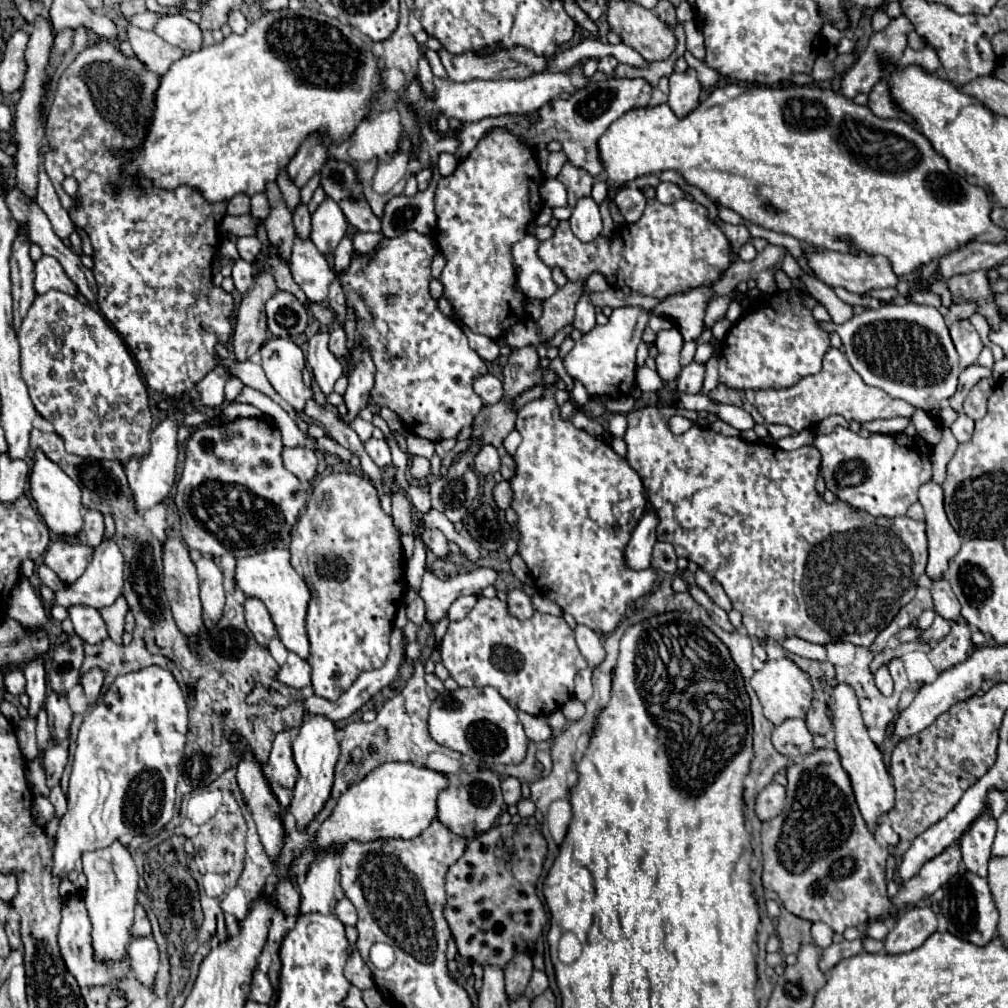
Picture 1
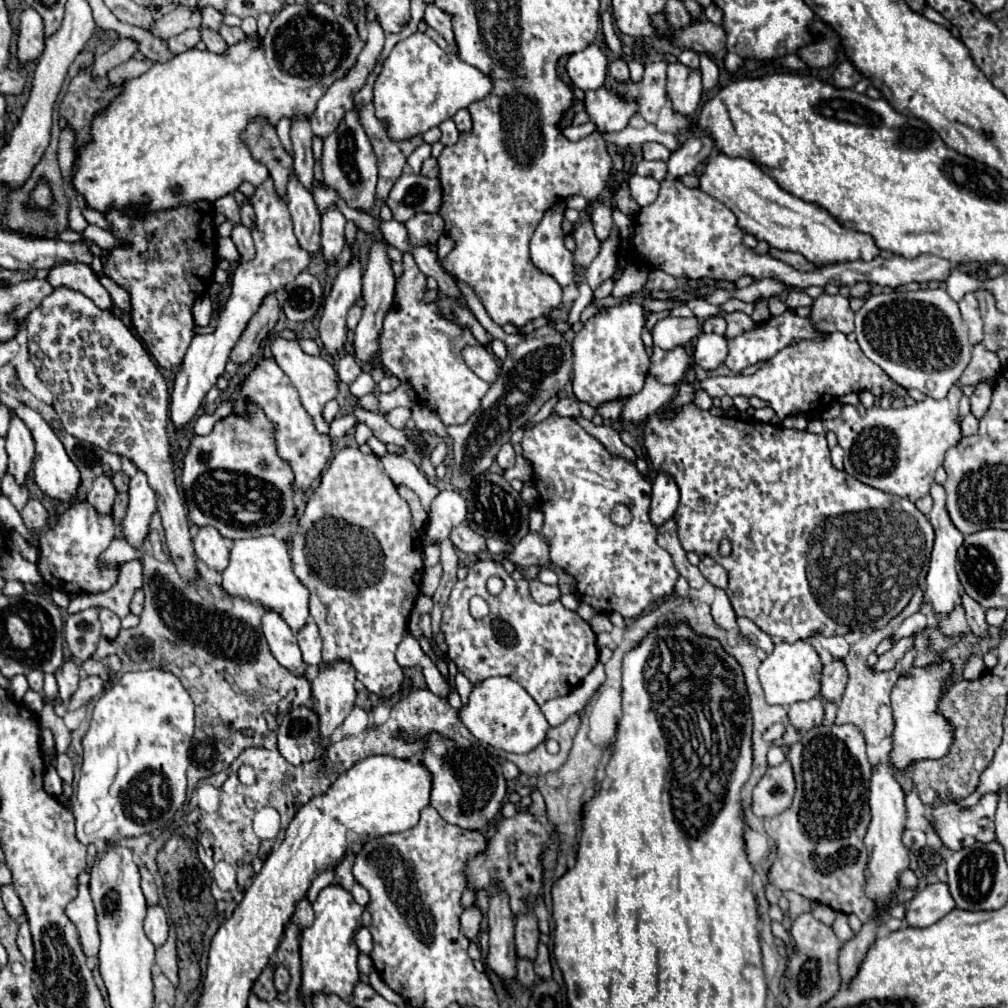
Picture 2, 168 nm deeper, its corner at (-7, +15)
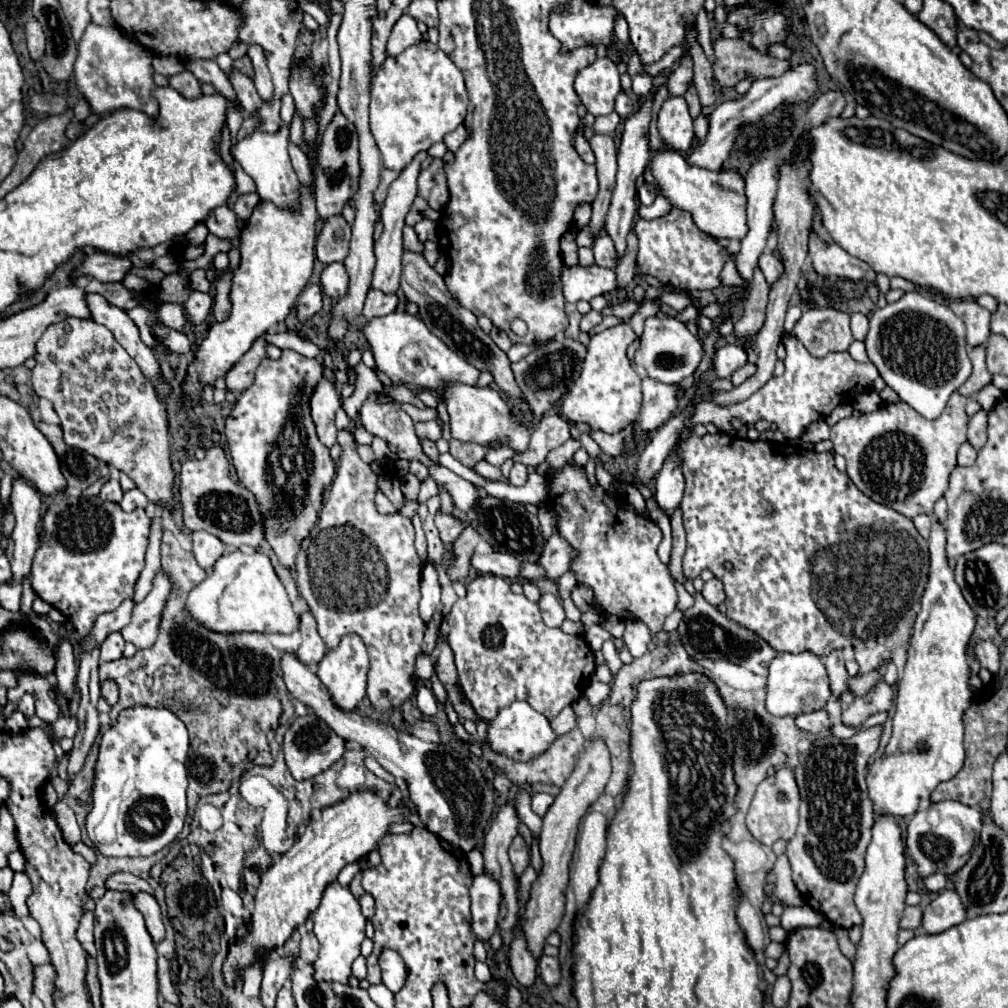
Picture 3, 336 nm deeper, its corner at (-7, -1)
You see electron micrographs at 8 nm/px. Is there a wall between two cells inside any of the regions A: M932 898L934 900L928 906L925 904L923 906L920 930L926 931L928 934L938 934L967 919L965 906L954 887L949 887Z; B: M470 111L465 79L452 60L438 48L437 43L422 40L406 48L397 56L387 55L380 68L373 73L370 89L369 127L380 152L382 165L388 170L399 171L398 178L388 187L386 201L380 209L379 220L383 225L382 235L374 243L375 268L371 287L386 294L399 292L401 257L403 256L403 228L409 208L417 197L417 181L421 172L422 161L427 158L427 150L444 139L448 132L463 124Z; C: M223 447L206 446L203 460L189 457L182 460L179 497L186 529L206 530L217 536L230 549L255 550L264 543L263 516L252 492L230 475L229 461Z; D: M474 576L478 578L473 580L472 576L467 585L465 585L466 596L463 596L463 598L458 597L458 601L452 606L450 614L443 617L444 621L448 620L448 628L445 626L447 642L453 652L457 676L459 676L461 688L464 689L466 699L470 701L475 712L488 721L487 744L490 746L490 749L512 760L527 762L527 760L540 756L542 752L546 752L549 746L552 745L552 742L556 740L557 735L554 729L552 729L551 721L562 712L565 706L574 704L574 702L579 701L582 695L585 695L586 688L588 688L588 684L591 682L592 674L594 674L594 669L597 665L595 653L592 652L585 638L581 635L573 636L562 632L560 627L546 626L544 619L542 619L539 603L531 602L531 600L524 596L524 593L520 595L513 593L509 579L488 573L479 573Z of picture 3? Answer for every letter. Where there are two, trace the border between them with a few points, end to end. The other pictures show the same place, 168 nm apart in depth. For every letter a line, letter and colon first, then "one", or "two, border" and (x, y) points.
A: one
B: two, border (426, 151), (420, 151), (399, 171)
C: one
D: two, border (488, 721), (515, 699), (527, 701), (550, 721)

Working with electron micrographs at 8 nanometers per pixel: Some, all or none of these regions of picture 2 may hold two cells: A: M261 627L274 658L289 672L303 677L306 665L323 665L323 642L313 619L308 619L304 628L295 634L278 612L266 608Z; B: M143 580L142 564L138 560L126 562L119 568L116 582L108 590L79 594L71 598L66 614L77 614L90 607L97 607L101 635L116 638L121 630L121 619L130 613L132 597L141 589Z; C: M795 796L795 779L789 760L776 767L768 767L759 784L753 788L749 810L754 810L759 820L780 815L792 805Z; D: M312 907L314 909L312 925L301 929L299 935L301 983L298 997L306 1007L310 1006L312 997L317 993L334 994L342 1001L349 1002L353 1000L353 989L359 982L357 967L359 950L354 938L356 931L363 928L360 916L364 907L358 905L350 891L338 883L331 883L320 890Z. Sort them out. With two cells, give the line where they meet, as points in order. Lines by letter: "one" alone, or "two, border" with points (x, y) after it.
A: two, border (296, 634), (301, 660), (305, 665)
B: two, border (97, 607), (106, 607), (121, 618)
C: one
D: one

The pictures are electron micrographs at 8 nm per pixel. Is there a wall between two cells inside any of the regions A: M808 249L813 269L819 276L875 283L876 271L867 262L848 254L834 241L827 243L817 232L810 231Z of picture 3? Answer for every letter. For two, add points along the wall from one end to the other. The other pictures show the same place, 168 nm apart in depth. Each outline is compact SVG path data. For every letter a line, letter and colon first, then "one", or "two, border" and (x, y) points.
A: one

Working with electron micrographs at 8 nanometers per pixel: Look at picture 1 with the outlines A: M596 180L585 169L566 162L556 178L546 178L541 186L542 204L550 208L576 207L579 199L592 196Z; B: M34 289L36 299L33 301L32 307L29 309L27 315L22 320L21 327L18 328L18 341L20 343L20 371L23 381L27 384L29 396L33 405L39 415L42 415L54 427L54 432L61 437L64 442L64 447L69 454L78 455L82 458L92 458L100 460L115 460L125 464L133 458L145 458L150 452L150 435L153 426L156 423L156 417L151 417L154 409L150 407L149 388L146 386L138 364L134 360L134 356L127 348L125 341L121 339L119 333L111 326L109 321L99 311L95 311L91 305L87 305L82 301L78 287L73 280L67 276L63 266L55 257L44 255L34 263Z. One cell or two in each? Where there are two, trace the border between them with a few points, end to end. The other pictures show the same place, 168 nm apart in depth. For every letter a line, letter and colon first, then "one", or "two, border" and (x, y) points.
A: two, border (555, 178), (563, 185), (566, 191), (567, 205)
B: two, border (36, 295), (56, 289), (80, 297)

